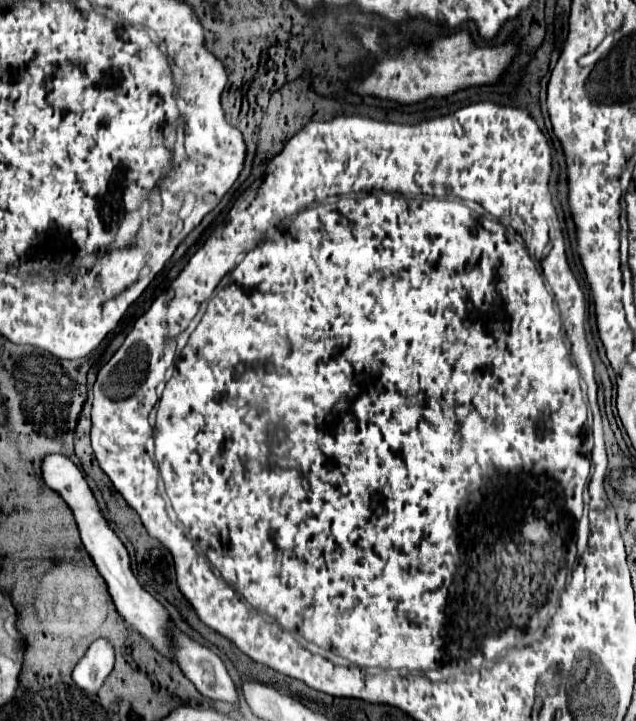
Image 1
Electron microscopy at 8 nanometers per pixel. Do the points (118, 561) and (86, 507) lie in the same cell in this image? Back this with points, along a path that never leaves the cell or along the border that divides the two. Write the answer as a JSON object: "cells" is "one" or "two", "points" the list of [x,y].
{"cells":"one","points":[[93,536]]}

